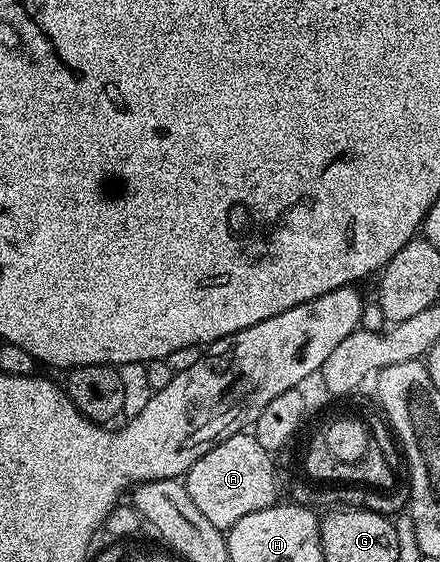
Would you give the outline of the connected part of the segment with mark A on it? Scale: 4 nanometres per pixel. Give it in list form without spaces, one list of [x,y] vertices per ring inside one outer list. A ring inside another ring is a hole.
[[[240,433],[221,441],[211,447],[205,457],[201,457],[185,476],[185,486],[189,497],[193,497],[193,505],[205,513],[205,518],[213,521],[220,529],[229,529],[241,521],[241,517],[249,517],[249,513],[257,513],[266,507],[274,507],[277,502],[277,488],[275,486],[275,463],[272,452],[261,449],[254,434]]]

